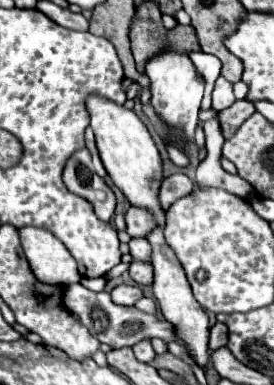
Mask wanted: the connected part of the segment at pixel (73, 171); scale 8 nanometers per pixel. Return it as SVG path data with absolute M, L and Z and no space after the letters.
M80 149L68 159L62 177L64 177L66 187L74 195L90 201L90 205L94 207L94 213L98 215L100 221L112 219L114 207L116 207L114 191L94 171L92 157L90 157L88 149Z

